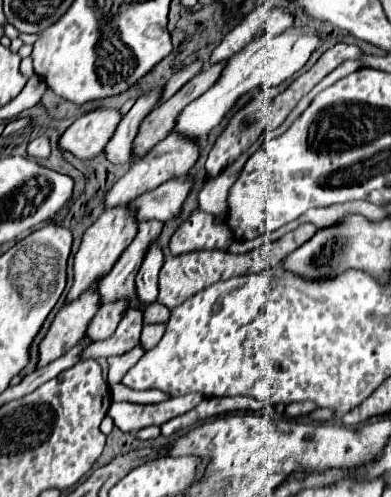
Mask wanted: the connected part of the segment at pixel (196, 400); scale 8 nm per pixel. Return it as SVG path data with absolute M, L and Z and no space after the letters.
M189 393L183 397L173 397L165 403L134 404L129 402L112 402L108 415L121 431L139 431L149 425L163 425L173 417L179 417L203 401L203 395Z

